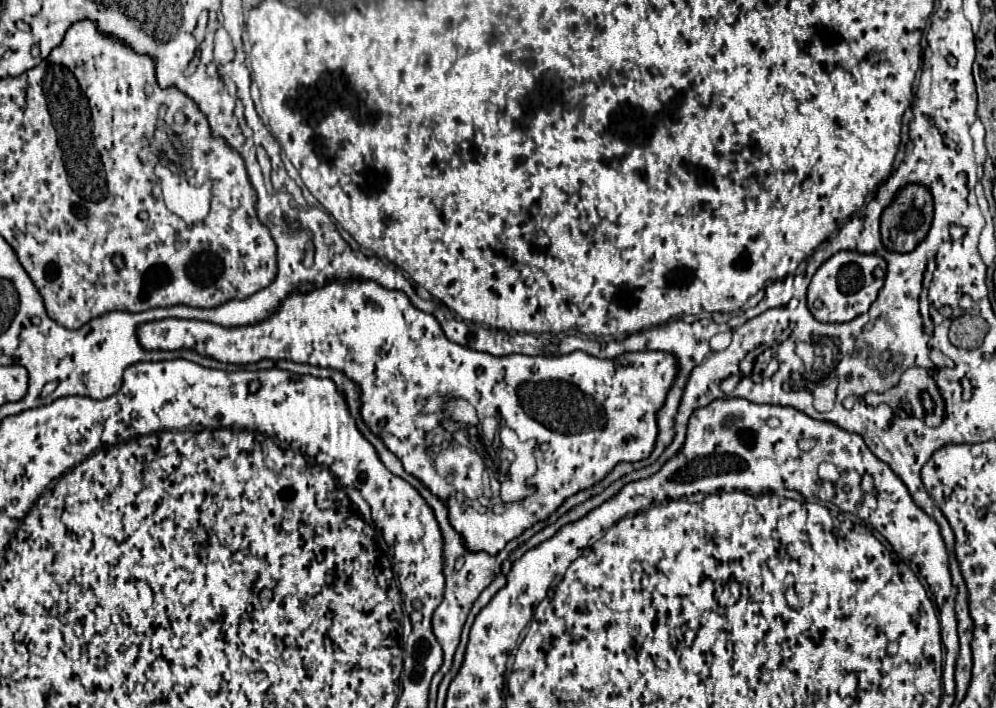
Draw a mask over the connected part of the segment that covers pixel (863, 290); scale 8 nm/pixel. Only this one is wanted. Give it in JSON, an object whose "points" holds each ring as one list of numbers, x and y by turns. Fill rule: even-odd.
{"points":[[859,251,835,253,817,269,817,273,811,279,807,291,809,311,817,321,823,323,845,323,861,313,867,313,871,303,877,299,879,289,883,287,885,271,887,261,875,253,859,253]]}

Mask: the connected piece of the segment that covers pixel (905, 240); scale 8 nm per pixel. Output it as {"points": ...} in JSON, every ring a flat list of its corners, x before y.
{"points":[[909,183,899,189,897,197,891,201,891,205,881,215,881,237,883,245,889,251,907,253,913,251,927,235,933,221,933,197,925,185]]}

